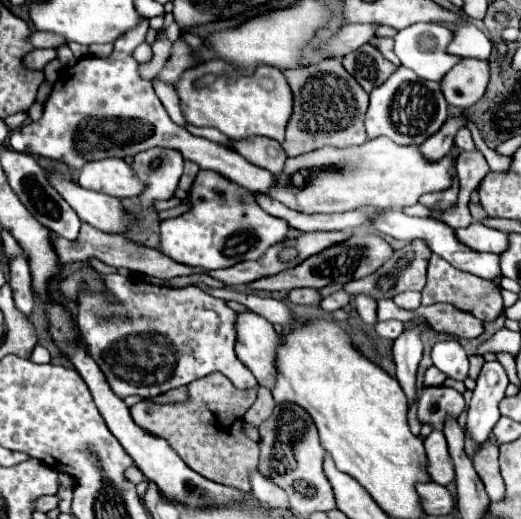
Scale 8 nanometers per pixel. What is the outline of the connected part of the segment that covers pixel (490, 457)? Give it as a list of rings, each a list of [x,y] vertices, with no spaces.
[[[486,442],[482,446],[482,450],[478,452],[478,456],[474,456],[474,468],[476,468],[480,480],[484,482],[488,498],[492,502],[502,500],[504,482],[502,482],[500,468],[498,468],[498,446],[492,446],[490,442]]]

